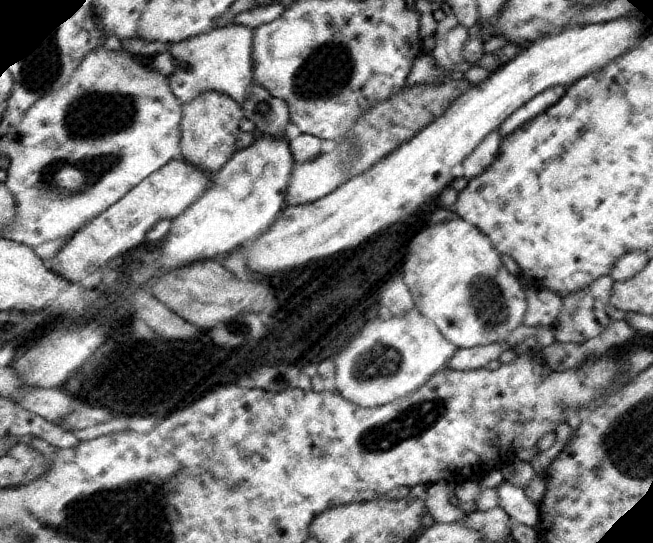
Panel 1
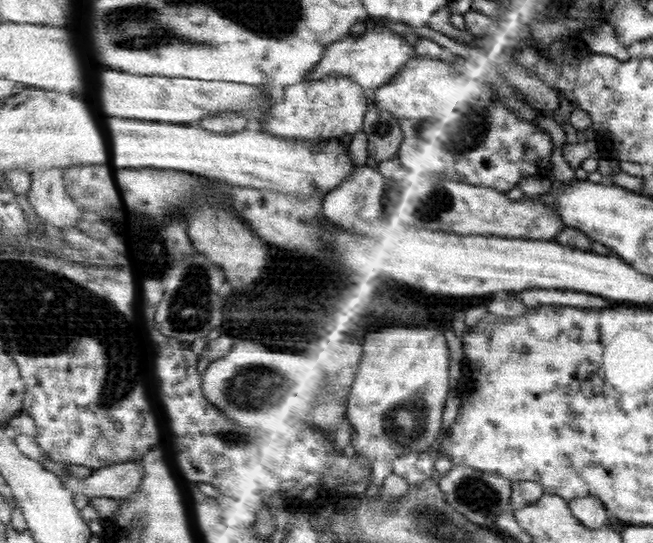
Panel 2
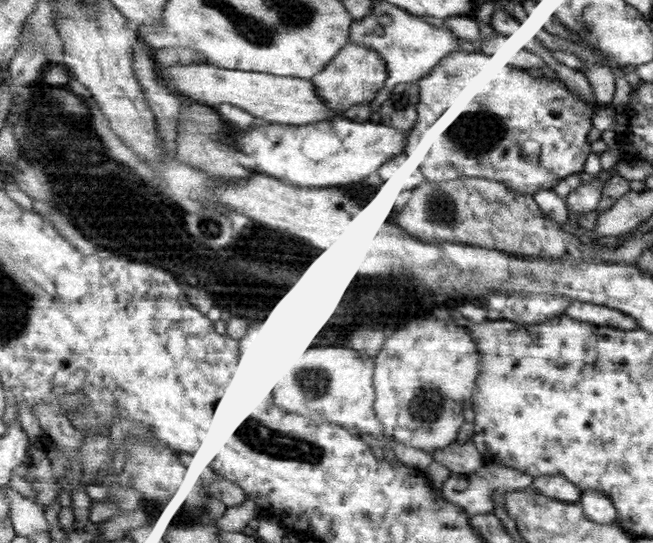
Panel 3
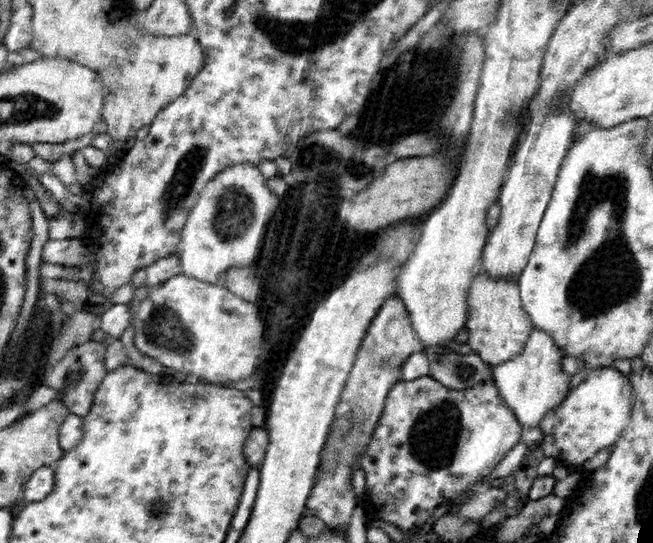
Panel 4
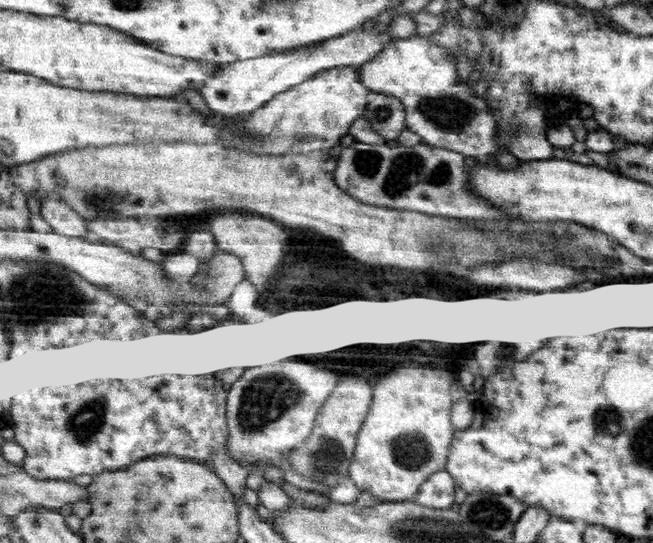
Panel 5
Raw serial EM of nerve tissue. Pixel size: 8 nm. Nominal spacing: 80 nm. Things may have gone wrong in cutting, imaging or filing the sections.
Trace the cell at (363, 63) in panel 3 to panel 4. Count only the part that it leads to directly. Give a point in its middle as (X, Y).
(498, 329)

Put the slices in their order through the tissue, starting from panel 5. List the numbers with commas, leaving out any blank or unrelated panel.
5, 2, 4, 1, 3

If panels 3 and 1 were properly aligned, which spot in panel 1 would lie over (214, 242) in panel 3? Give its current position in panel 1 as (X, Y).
(252, 328)

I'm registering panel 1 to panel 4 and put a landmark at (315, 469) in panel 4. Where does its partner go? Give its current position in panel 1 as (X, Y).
(442, 111)

